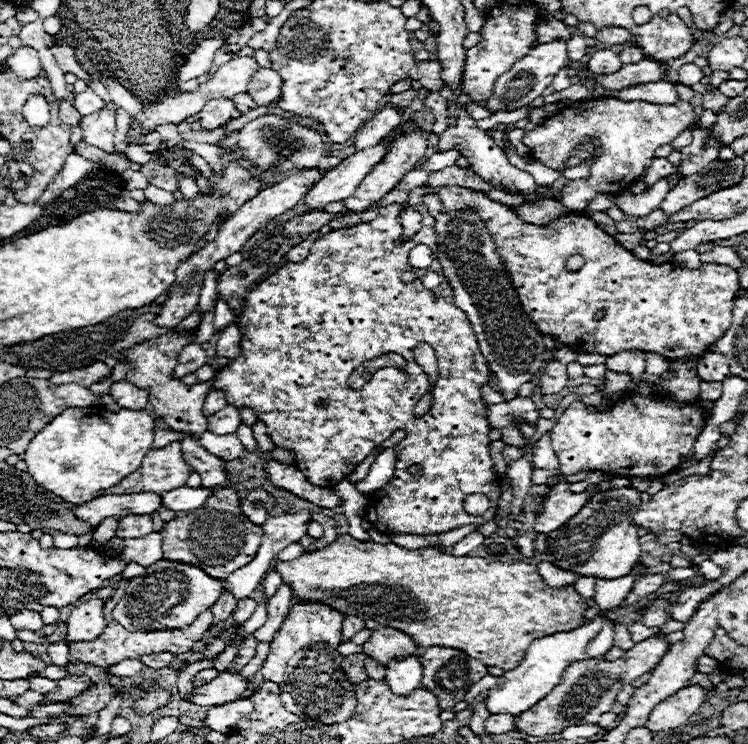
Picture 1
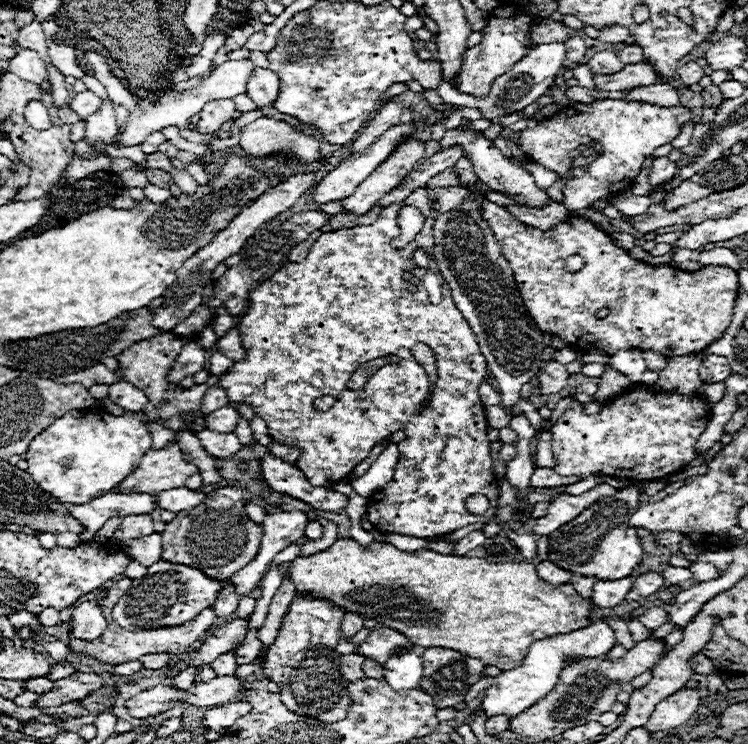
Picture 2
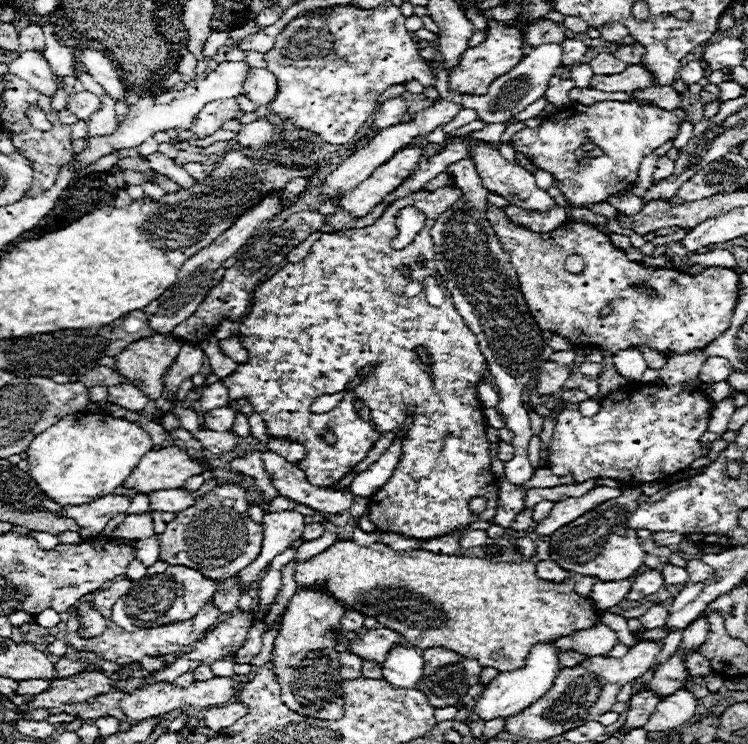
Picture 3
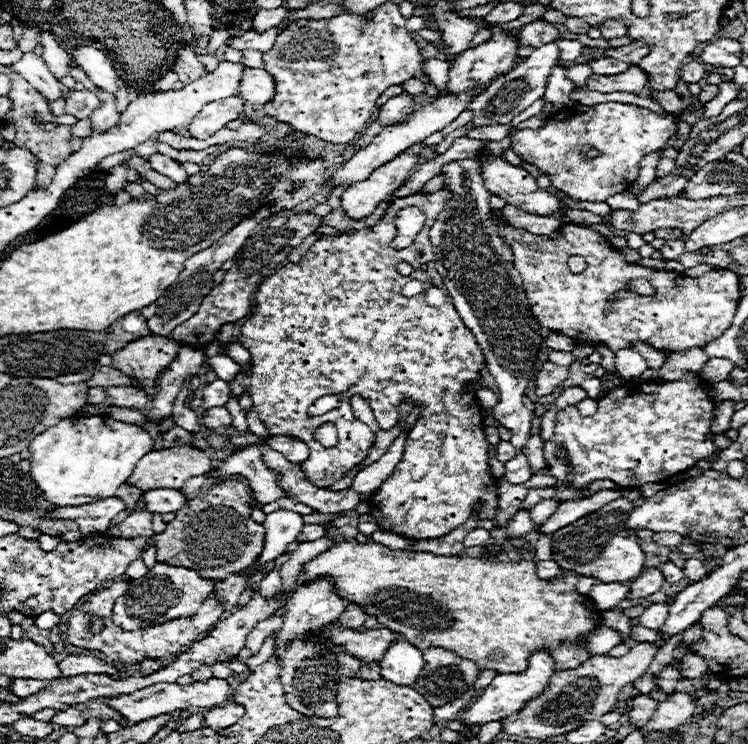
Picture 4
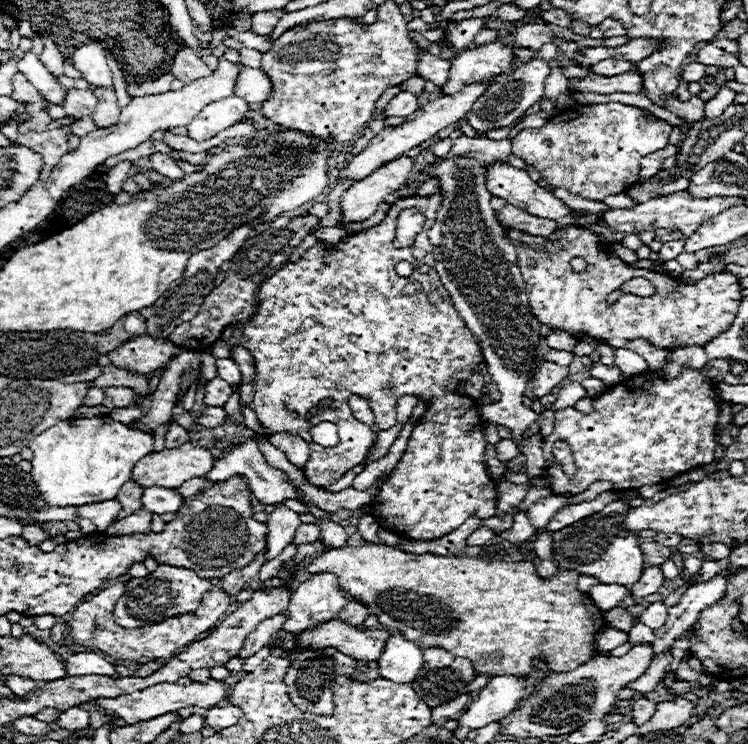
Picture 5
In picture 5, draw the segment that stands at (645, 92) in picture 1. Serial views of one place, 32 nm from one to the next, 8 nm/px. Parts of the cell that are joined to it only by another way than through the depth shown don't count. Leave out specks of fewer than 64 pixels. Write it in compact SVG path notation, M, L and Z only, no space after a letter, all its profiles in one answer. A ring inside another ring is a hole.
M672 94L672 96L666 98L664 108L670 110L670 112L674 112L682 120L704 120L704 114L702 114L704 102L698 96L692 96L688 102L680 102L676 98L676 94Z

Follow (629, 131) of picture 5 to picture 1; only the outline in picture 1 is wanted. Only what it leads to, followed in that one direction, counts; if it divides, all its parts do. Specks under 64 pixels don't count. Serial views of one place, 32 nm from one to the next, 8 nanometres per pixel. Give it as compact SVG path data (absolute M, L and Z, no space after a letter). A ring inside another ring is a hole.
M596 98L574 102L562 108L534 130L526 132L522 142L530 148L530 156L552 170L564 170L564 162L578 150L592 146L592 164L588 180L570 180L560 192L560 204L568 210L586 210L596 192L622 192L636 182L654 162L654 152L670 144L680 132L696 122L694 108L680 100L676 104L652 104L644 100L624 102L618 98Z

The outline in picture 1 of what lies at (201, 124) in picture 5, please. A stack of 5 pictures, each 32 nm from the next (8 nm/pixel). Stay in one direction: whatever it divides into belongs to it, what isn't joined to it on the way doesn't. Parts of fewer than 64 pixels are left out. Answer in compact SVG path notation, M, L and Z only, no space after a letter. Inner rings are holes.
M218 98L218 100L208 100L206 106L202 108L202 112L198 114L200 124L204 130L214 130L220 124L224 124L226 120L232 118L232 110L234 110L234 102L230 98Z

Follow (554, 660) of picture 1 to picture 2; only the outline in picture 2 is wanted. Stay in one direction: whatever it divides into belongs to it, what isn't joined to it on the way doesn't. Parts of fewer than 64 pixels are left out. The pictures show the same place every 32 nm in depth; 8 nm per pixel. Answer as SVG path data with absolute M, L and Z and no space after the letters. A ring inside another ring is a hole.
M594 620L590 626L574 630L570 634L558 634L546 640L538 640L528 648L528 654L522 662L522 666L502 672L496 676L496 684L490 686L484 694L482 708L486 710L488 716L516 716L530 708L530 704L536 704L546 692L550 692L556 682L560 672L566 668L566 658L594 658L594 656L606 656L608 650L614 646L614 630L604 622L604 620Z

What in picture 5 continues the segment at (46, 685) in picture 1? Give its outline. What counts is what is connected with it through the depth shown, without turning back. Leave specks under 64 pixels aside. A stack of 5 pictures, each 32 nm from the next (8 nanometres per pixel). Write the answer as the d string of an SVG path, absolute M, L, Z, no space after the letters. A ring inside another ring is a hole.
M8 676L8 688L16 694L16 696L26 696L26 692L32 692L38 684L38 680L30 680L30 678L20 678L20 676Z

